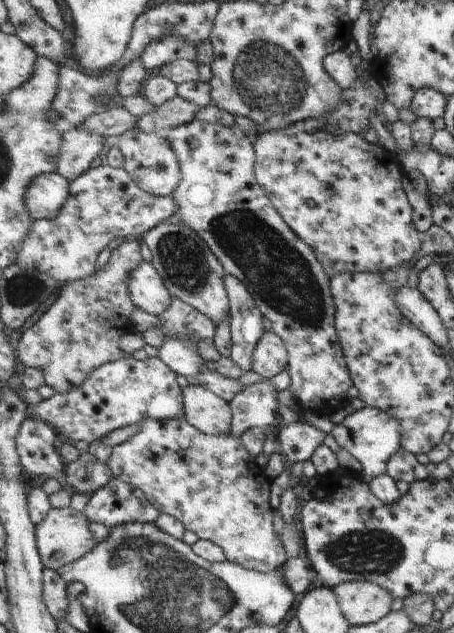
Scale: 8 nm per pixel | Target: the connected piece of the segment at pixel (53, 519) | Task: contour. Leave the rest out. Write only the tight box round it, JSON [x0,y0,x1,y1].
[36,507,102,571]

